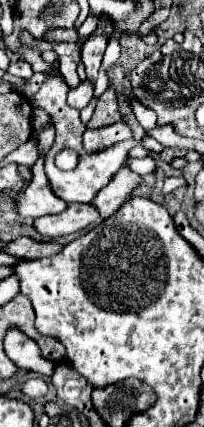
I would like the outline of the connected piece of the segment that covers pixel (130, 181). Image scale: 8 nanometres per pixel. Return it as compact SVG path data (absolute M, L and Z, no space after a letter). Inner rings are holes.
M123 167L111 179L111 183L97 193L97 197L91 203L95 207L99 207L101 219L107 219L107 217L111 217L113 213L119 211L119 207L123 205L123 201L127 201L127 199L133 197L133 191L141 183L143 183L143 177L139 173L131 171L129 167Z

